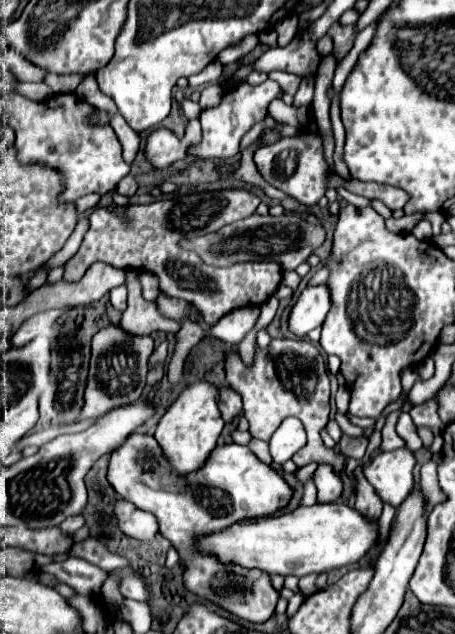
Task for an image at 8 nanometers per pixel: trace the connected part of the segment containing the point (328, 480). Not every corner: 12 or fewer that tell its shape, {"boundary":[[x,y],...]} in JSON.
{"boundary":[[327,464],[317,466],[317,502],[341,498],[341,478]]}

